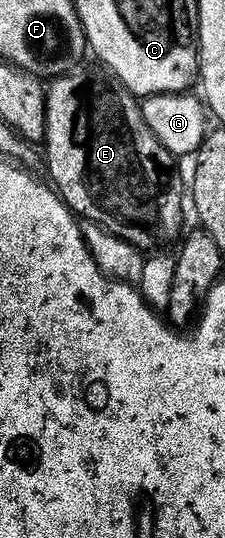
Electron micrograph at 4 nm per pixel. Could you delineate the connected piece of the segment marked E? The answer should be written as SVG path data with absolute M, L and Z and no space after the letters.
M107 69L99 70L72 71L69 75L58 76L52 84L50 82L47 84L44 97L46 121L44 122L44 138L42 140L44 155L48 158L49 176L47 175L47 178L56 194L63 199L73 215L89 223L98 223L102 227L107 227L110 233L114 233L114 237L122 237L122 241L140 248L141 252L148 253L161 245L167 244L164 243L167 239L174 238L173 240L175 240L181 234L180 226L184 223L184 203L186 207L186 187L180 181L177 160L161 145L158 137L154 137L154 133L150 133L150 125L146 125L146 121L140 112L140 99L133 95L111 71Z

